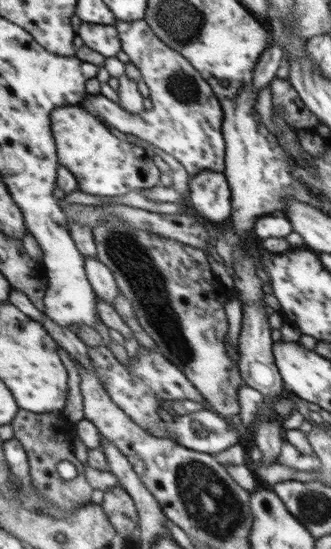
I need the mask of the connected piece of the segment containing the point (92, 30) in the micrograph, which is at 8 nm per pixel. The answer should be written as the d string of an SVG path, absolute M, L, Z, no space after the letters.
M82 22L76 35L80 37L86 47L98 51L106 58L117 56L121 51L119 33L112 25Z

